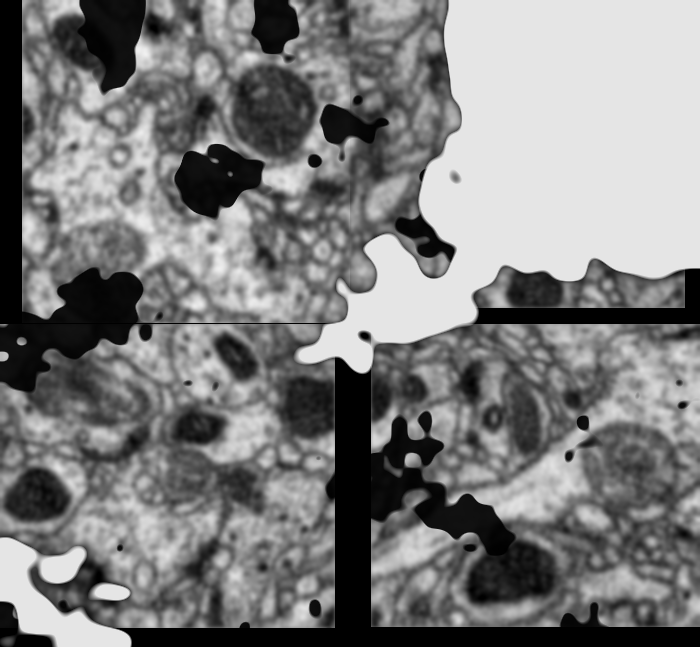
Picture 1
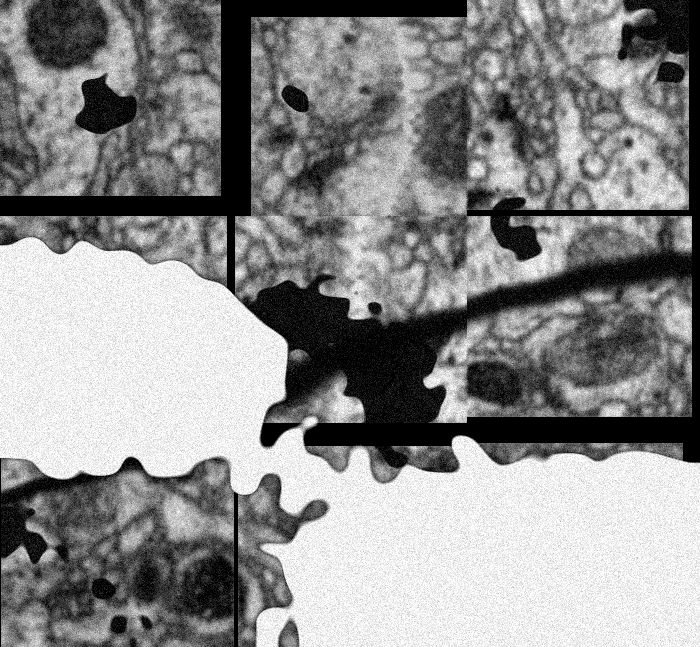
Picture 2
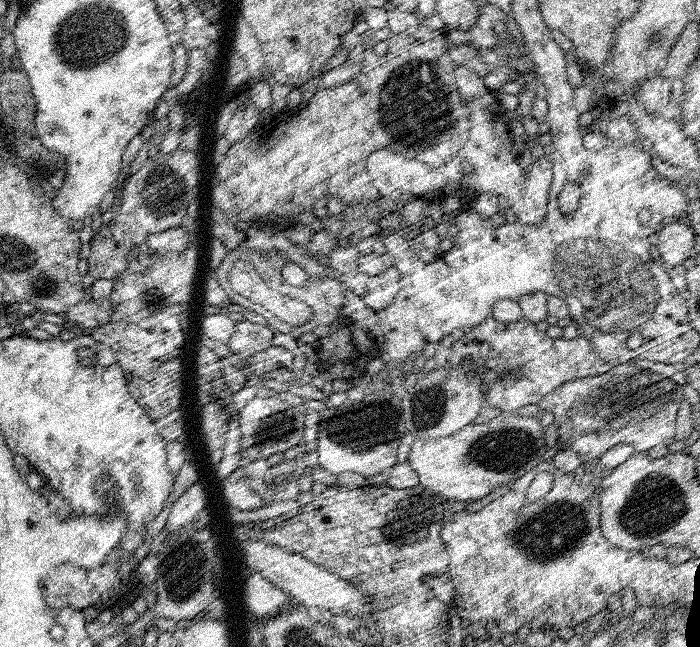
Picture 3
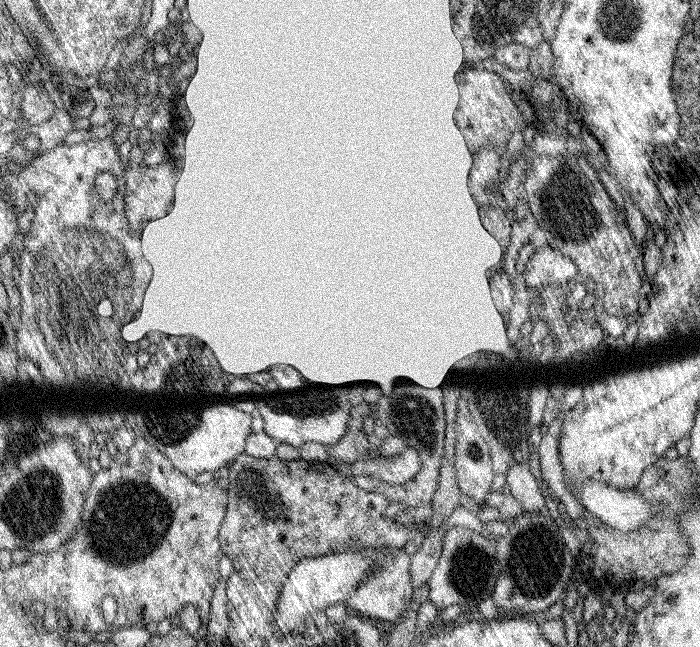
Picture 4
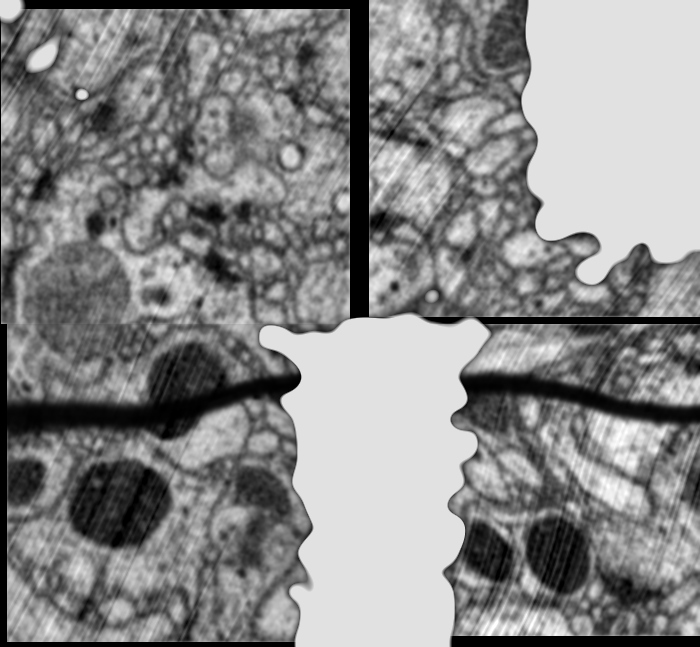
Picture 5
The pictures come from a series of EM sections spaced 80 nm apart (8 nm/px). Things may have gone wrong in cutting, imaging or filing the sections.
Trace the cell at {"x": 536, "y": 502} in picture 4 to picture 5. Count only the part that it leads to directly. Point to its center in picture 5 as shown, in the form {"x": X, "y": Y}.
{"x": 521, "y": 467}

